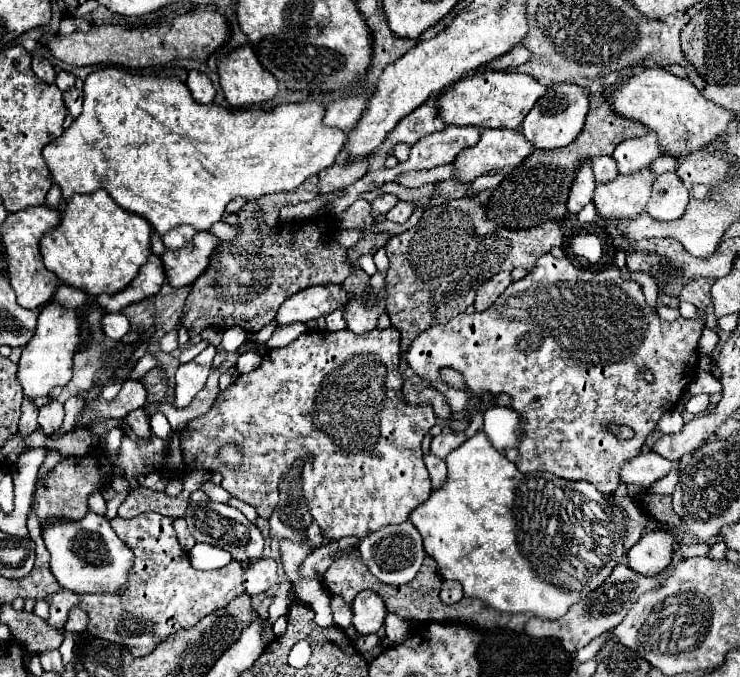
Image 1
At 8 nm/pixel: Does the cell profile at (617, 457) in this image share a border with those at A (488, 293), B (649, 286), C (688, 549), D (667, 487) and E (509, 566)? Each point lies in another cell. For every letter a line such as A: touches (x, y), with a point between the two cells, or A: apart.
A: touches (495, 301)
B: touches (645, 297)
C: apart
D: apart
E: touches (562, 478)

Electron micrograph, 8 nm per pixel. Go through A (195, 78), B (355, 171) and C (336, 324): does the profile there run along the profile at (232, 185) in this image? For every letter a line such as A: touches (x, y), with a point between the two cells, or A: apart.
A: touches (193, 97)
B: touches (325, 168)
C: apart

